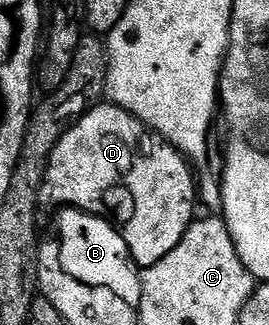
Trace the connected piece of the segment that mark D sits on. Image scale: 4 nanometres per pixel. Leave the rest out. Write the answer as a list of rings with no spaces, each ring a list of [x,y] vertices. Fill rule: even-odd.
[[[114,104],[103,105],[92,106],[74,126],[68,128],[65,136],[61,136],[57,148],[53,148],[53,156],[41,184],[39,205],[50,212],[56,208],[75,207],[113,220],[116,229],[127,241],[136,265],[146,268],[157,264],[157,260],[165,260],[165,256],[169,256],[169,252],[181,244],[181,236],[185,236],[195,221],[195,172],[180,150],[169,145],[161,135],[148,130],[146,124],[137,120],[137,116]]]

